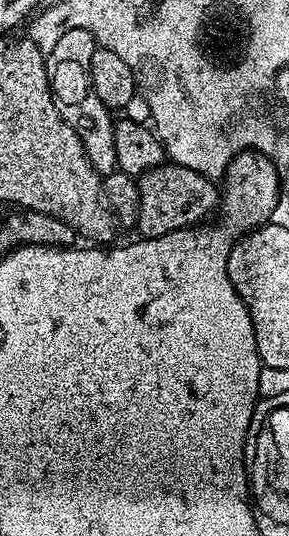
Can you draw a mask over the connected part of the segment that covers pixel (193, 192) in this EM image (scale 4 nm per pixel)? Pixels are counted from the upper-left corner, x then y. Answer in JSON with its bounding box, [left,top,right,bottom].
[134,162,222,240]

